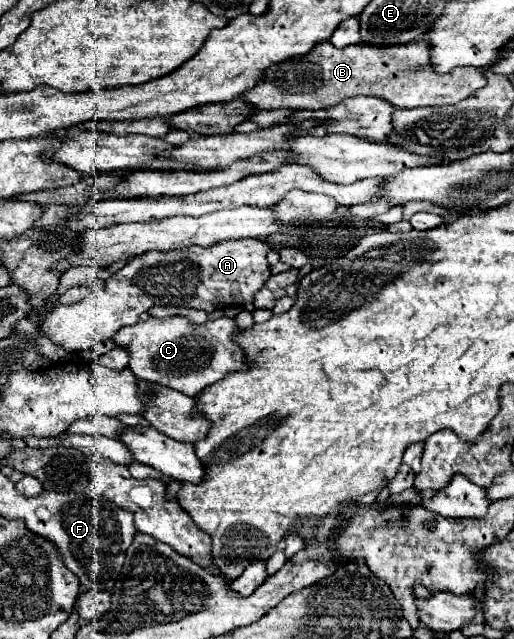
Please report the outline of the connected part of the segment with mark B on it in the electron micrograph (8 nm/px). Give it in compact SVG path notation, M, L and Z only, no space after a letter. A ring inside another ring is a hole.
M328 40L318 42L312 52L304 56L288 58L276 66L266 68L254 88L244 92L240 98L252 108L260 110L318 110L342 102L344 96L376 96L384 98L394 108L418 108L418 106L444 106L456 104L472 96L486 84L484 70L478 68L456 68L448 74L438 74L428 64L430 46L424 40L412 44L396 44L388 48L376 48L368 44L352 44L336 48ZM418 68L418 70L414 70ZM294 92L320 92L320 96L306 96ZM334 94L334 96L330 96Z

